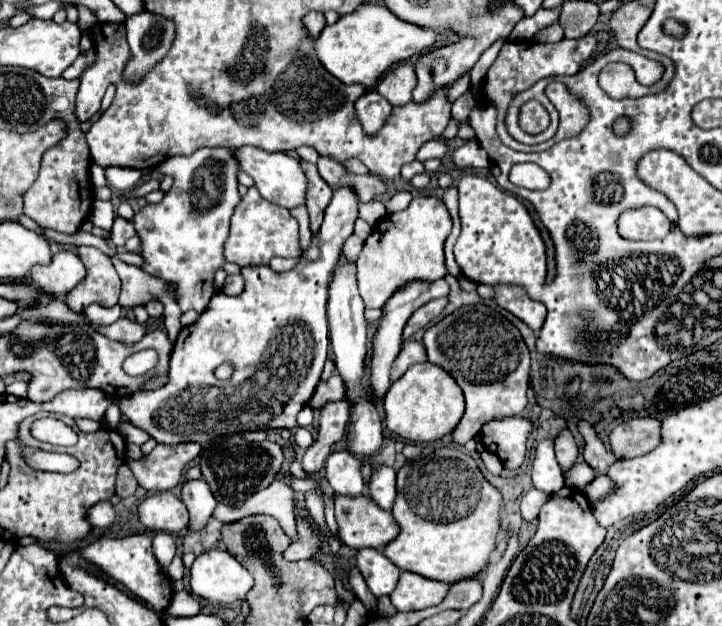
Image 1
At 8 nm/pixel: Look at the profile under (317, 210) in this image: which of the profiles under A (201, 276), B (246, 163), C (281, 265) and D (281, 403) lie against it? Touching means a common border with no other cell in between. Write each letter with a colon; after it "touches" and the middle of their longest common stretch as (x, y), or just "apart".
A: apart
B: touches (307, 181)
C: apart
D: touches (323, 213)

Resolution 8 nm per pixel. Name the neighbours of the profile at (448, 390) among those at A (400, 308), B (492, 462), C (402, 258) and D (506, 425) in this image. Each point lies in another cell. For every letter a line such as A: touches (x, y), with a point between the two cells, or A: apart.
A: touches (386, 391)
B: apart
C: apart
D: apart

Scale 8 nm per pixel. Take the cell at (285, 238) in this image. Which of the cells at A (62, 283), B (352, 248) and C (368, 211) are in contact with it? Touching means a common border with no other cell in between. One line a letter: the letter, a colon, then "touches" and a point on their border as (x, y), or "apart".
A: apart
B: apart
C: apart

